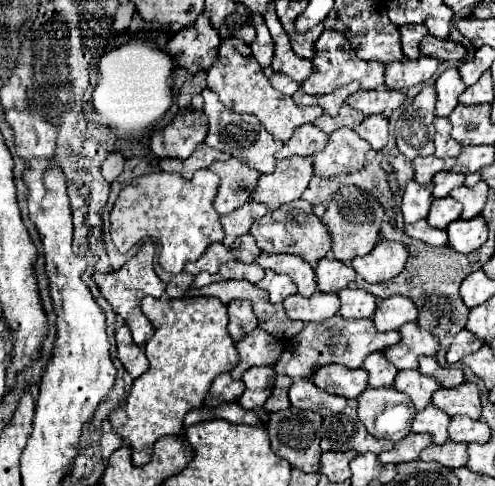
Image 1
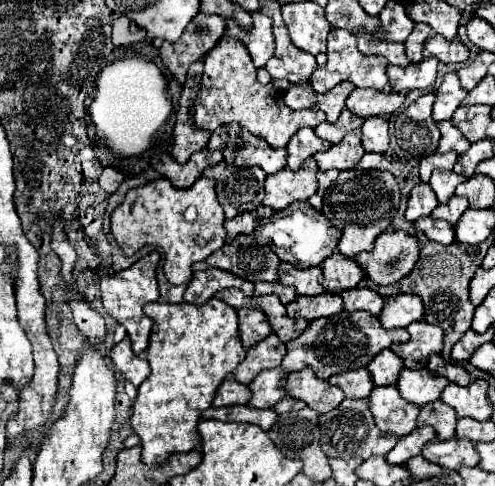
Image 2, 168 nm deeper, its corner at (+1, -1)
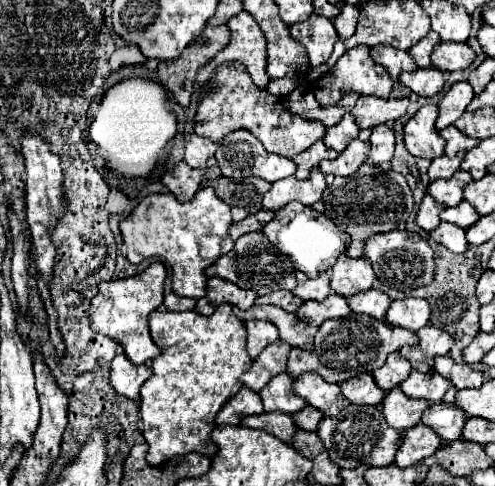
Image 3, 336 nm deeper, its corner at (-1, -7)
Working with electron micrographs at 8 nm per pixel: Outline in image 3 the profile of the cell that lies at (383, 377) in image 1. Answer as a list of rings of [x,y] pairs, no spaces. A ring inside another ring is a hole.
[[[390,353],[386,363],[380,369],[376,369],[372,375],[374,375],[380,389],[392,391],[410,375],[410,371],[412,369],[410,369],[410,363],[406,359],[402,359],[398,353]]]

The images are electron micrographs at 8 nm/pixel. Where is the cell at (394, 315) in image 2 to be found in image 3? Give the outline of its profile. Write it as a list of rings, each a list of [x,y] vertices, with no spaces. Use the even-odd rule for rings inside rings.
[[[406,297],[406,299],[396,299],[392,301],[386,321],[394,327],[404,327],[410,331],[418,331],[428,323],[430,317],[430,305],[424,299],[416,297]]]

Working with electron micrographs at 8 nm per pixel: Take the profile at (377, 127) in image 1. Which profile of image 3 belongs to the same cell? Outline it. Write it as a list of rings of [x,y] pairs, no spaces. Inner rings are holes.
[[[378,125],[372,127],[372,137],[370,137],[370,159],[378,165],[384,161],[390,161],[394,155],[394,133],[388,125]]]

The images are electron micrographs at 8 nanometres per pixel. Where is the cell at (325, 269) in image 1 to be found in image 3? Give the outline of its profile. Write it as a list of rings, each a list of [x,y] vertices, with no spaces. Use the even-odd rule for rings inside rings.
[[[342,253],[332,267],[330,287],[334,293],[338,293],[342,297],[350,297],[350,295],[370,289],[374,279],[376,279],[376,275],[366,257],[350,259],[348,255]]]

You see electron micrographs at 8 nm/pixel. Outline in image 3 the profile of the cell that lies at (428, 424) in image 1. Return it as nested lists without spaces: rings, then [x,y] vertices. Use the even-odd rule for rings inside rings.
[[[438,403],[438,405],[430,405],[424,411],[422,423],[432,427],[442,437],[444,443],[452,443],[454,439],[460,439],[466,423],[466,415],[452,403]]]

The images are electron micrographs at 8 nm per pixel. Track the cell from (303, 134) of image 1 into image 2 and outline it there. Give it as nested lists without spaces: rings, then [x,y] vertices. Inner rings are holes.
[[[302,127],[288,143],[286,151],[288,151],[288,169],[298,171],[302,167],[302,163],[312,157],[318,151],[328,151],[330,143],[316,137],[312,127]]]

